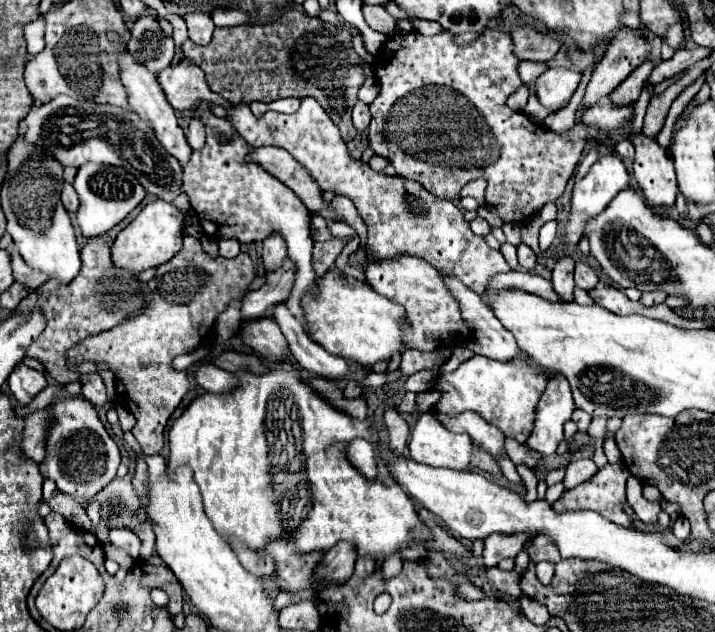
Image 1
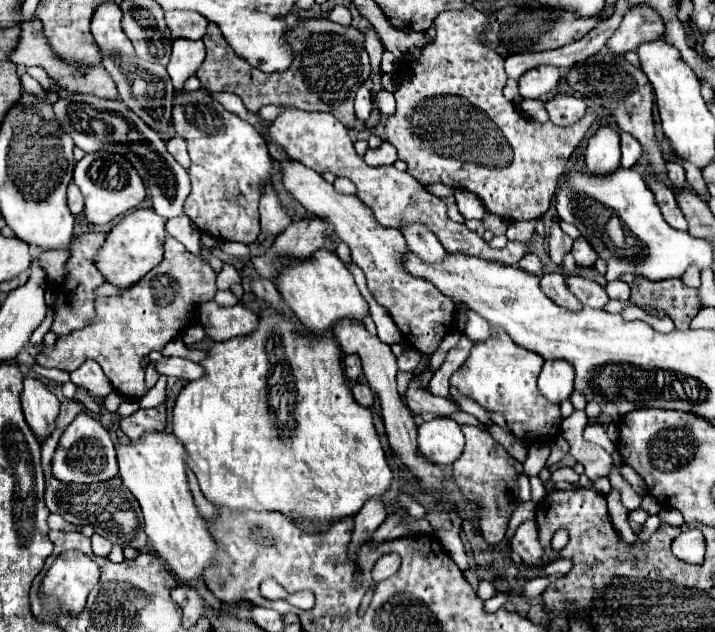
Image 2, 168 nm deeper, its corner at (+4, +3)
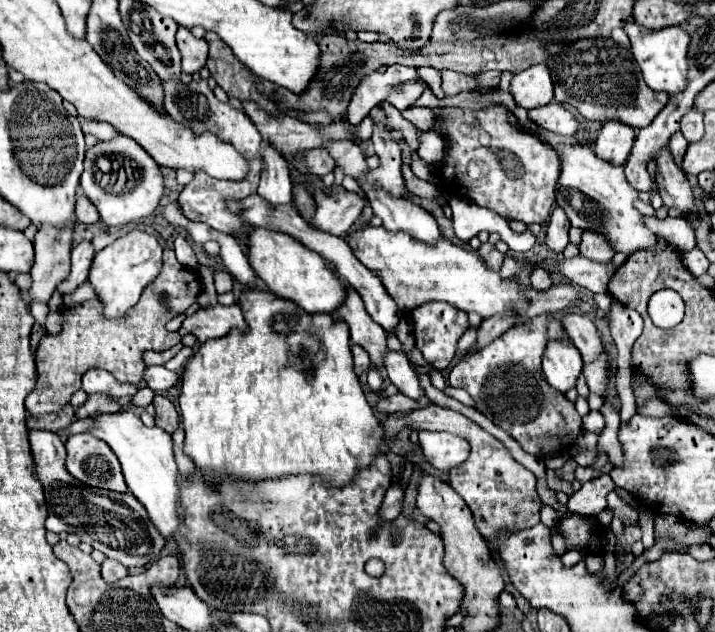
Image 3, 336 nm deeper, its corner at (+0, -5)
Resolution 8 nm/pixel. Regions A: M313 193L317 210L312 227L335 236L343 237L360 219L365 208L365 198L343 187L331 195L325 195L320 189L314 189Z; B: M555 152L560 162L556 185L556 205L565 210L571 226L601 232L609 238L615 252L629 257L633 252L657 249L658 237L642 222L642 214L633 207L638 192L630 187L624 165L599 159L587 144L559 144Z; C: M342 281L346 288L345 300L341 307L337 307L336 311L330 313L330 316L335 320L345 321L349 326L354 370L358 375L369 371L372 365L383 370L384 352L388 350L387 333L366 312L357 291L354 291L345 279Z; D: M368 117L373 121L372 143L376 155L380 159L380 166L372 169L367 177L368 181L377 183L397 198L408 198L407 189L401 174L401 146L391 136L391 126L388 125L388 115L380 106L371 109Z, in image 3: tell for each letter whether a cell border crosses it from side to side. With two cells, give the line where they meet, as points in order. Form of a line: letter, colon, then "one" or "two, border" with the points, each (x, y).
A: one
B: one
C: two, border (352, 344), (360, 345), (366, 351), (372, 364)
D: one

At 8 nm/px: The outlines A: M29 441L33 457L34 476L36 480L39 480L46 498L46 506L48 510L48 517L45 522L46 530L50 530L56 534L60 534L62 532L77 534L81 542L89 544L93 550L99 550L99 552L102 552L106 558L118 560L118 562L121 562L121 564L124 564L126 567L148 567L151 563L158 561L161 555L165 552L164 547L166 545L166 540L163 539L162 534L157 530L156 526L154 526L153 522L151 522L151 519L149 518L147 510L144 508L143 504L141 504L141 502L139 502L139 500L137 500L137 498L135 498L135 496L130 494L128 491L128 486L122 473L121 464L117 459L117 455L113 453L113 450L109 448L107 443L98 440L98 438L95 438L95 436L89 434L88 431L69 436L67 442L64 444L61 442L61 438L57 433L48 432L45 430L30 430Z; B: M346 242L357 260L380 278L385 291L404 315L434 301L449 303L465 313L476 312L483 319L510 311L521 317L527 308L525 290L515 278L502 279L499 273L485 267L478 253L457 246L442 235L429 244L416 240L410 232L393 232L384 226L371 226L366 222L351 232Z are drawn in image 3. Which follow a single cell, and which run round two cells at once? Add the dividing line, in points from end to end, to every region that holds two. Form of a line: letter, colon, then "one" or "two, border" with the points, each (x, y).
A: two, border (65, 444), (65, 467), (74, 477), (87, 485), (113, 492), (128, 492)
B: one

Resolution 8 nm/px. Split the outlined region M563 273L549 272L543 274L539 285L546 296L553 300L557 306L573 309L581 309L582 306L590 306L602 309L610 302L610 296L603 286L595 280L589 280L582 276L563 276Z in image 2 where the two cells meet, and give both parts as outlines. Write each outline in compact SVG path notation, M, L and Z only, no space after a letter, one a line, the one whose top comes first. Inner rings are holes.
M549 272L543 274L540 278L539 285L546 294L546 296L553 300L557 306L567 308L572 311L573 309L581 309L581 301L574 296L567 286L566 276L559 272Z
M568 276L566 281L569 290L581 301L582 306L602 309L610 302L610 296L607 295L605 288L597 284L595 280L582 276Z

